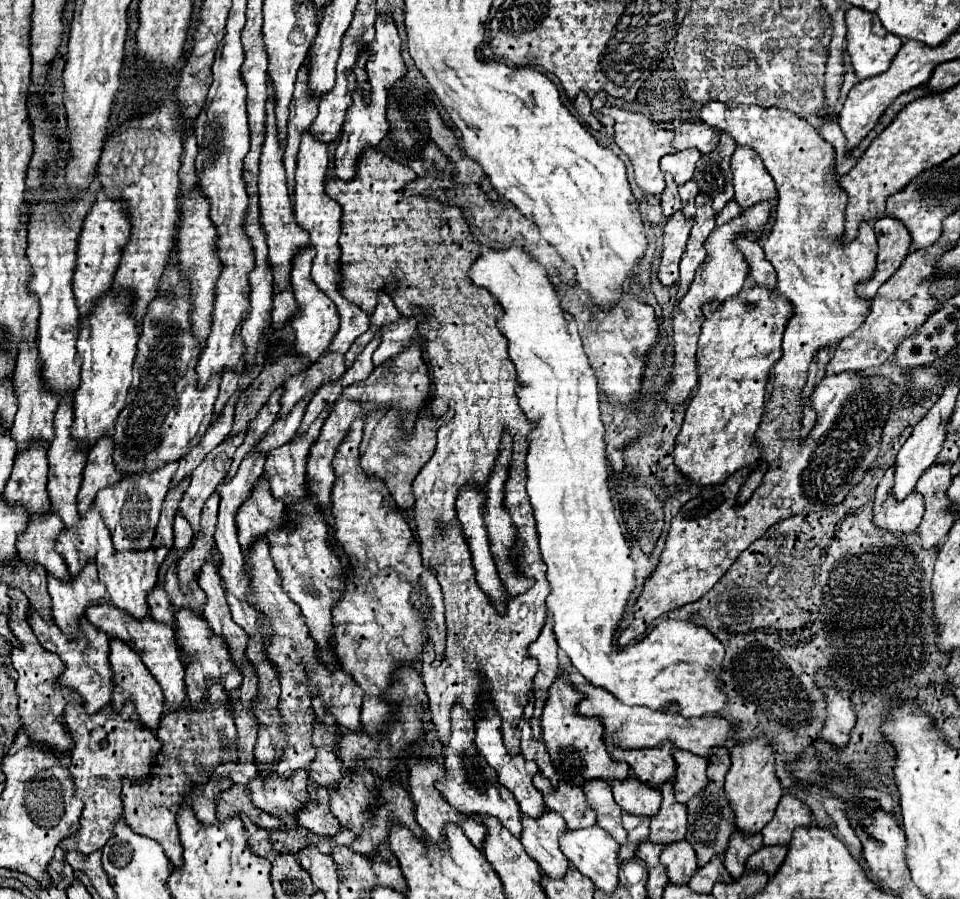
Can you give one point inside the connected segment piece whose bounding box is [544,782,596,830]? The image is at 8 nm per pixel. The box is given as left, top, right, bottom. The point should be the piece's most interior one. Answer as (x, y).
(570, 803)

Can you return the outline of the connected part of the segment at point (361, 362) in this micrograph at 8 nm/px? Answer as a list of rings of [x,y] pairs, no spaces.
[[[376,332],[376,336],[366,344],[366,348],[362,350],[362,354],[356,358],[356,362],[352,364],[352,372],[354,372],[354,380],[358,382],[358,380],[364,380],[370,372],[372,372],[372,368],[374,368],[374,364],[372,364],[372,354],[374,354],[374,350],[378,348],[378,344],[380,344],[380,334]]]

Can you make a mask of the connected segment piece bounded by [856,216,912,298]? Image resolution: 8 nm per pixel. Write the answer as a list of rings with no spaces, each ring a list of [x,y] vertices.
[[[884,216],[874,222],[874,232],[880,242],[880,252],[878,252],[878,268],[872,280],[866,284],[860,284],[858,294],[864,298],[874,298],[878,288],[900,268],[902,260],[910,252],[910,232],[892,216]]]

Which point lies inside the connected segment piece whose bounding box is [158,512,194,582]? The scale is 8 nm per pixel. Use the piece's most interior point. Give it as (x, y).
(183, 533)

